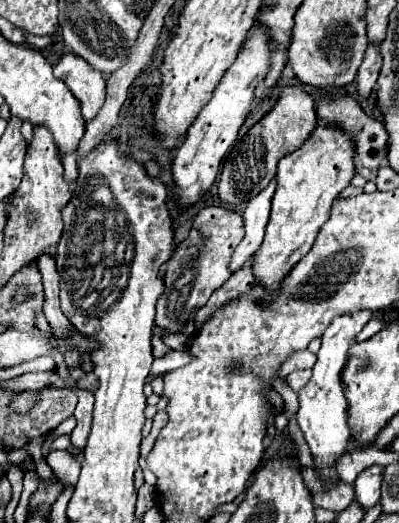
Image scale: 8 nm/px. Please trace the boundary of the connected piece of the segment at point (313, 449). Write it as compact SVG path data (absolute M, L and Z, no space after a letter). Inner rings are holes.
M357 311L357 313L341 315L333 319L333 323L323 333L323 345L317 353L313 377L301 391L297 391L297 397L299 397L297 423L309 445L309 453L313 457L313 469L317 471L325 487L339 483L339 473L335 471L335 465L337 465L337 459L345 453L351 437L349 425L347 425L347 399L341 391L341 371L347 363L349 347L355 345L355 335L365 327L365 323L371 317L373 317L371 311Z

